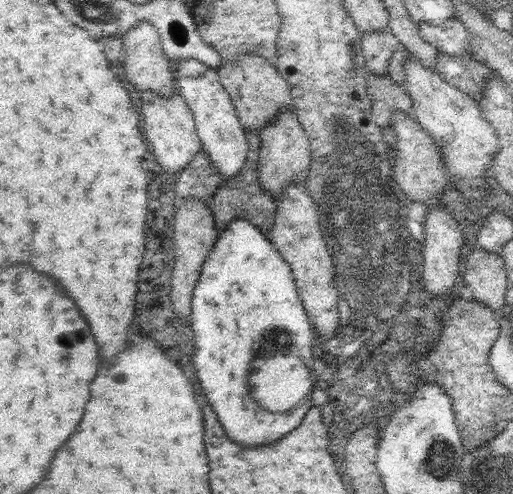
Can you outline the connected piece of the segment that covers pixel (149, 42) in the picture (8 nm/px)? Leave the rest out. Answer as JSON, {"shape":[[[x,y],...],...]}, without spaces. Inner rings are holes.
{"shape":[[[142,20],[135,28],[122,36],[124,48],[124,72],[137,90],[150,90],[163,98],[169,98],[177,90],[175,69],[167,60],[159,33],[148,20]]]}

